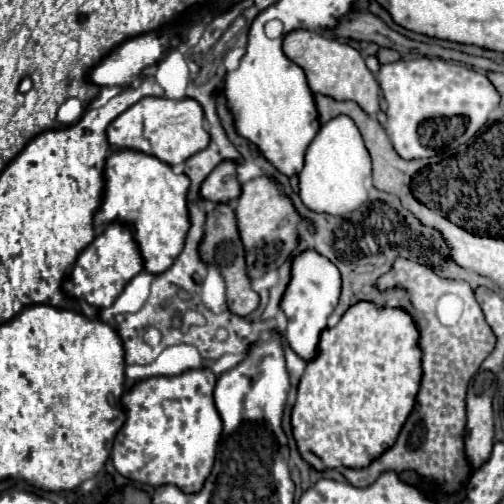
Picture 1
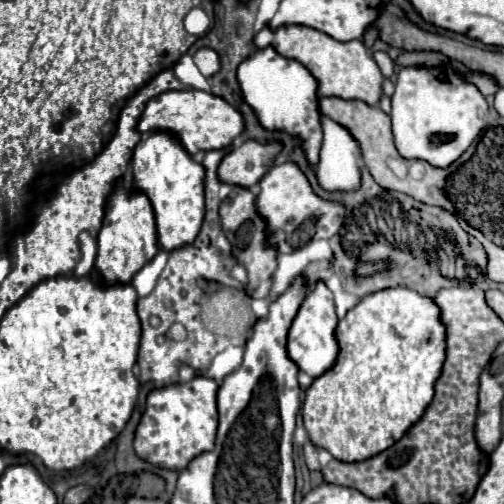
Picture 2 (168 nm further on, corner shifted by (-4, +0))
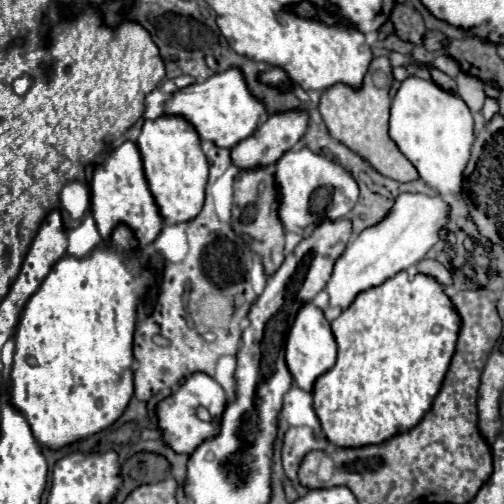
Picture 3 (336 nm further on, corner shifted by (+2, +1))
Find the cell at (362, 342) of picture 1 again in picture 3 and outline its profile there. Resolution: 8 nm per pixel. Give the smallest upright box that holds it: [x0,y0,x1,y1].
[312,272,462,448]

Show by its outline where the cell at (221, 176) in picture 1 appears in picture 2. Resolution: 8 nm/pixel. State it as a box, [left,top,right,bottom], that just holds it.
[218,139,280,189]

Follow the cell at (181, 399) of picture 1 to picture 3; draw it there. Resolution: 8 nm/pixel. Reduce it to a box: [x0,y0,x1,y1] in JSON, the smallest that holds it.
[158,372,228,454]

